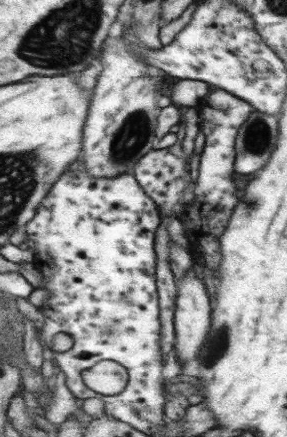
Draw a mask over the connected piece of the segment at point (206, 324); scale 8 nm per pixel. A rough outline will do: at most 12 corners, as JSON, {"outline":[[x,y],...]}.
{"outline":[[190,269],[178,285],[174,346],[183,364],[211,327],[211,296]]}

